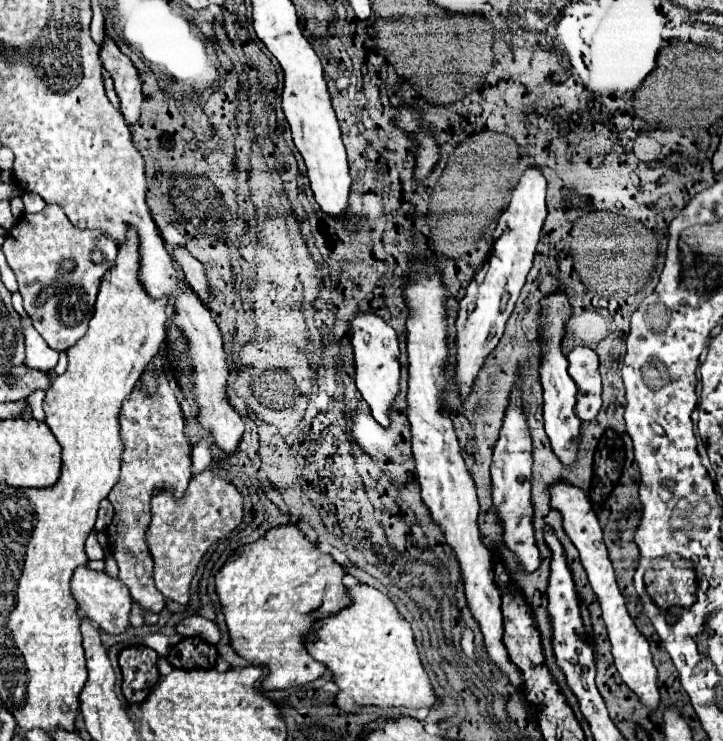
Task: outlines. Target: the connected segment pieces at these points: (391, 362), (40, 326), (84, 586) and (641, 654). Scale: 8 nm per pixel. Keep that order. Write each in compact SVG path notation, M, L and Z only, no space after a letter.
M358 311L350 323L352 329L352 347L354 347L354 367L356 367L356 387L368 403L372 417L380 425L388 425L388 411L398 395L400 363L398 363L398 337L396 331L376 313Z
M46 205L44 211L18 219L16 227L8 231L2 251L16 273L24 309L34 319L36 331L54 351L72 347L86 333L100 281L116 261L118 245L100 231L76 229L60 207Z
M80 565L74 575L72 575L72 597L78 603L78 611L92 619L100 629L108 631L108 633L122 633L128 627L130 621L130 591L128 587L124 587L124 583L120 579L114 579L110 575L106 575L104 571L94 571L88 565Z
M558 479L556 483L552 483L548 487L548 493L550 493L552 507L562 515L562 527L564 527L566 535L570 537L570 541L580 551L580 561L582 561L582 565L588 573L588 581L590 581L590 585L592 585L592 589L594 589L594 593L600 601L602 619L606 623L608 637L610 637L610 643L612 643L612 655L614 655L616 669L618 669L622 681L638 695L642 705L656 711L658 705L660 705L660 691L658 691L658 683L656 683L658 681L658 671L652 663L650 645L648 645L646 637L636 629L632 617L628 615L624 599L622 599L620 589L616 585L614 569L612 569L612 563L608 559L608 551L606 551L606 545L604 545L604 539L602 539L602 527L598 523L596 511L592 509L586 493L580 487L572 485L564 479Z

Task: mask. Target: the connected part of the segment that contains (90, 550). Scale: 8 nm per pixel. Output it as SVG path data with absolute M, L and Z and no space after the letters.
M90 531L88 539L86 539L86 545L84 545L84 549L86 549L86 555L88 555L88 559L102 559L102 557L104 557L104 551L102 551L102 547L100 547L100 543L98 543L96 531Z

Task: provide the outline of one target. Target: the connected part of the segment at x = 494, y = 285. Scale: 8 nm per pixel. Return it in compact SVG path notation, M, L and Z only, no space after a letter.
M528 167L518 185L512 189L512 199L508 207L502 211L498 219L498 227L494 231L494 245L484 261L484 265L474 273L472 281L466 287L464 297L458 301L456 315L456 373L454 381L458 387L458 397L464 401L472 393L472 385L484 359L496 349L504 325L514 309L518 299L516 287L524 287L526 275L532 267L536 245L540 239L540 229L546 221L546 179L538 167Z

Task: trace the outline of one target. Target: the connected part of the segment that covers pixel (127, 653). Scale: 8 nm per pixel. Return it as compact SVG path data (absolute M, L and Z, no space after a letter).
M130 645L120 651L118 663L122 669L122 693L128 699L128 703L142 703L144 697L148 695L148 689L160 679L156 661L158 661L158 653L146 645Z

